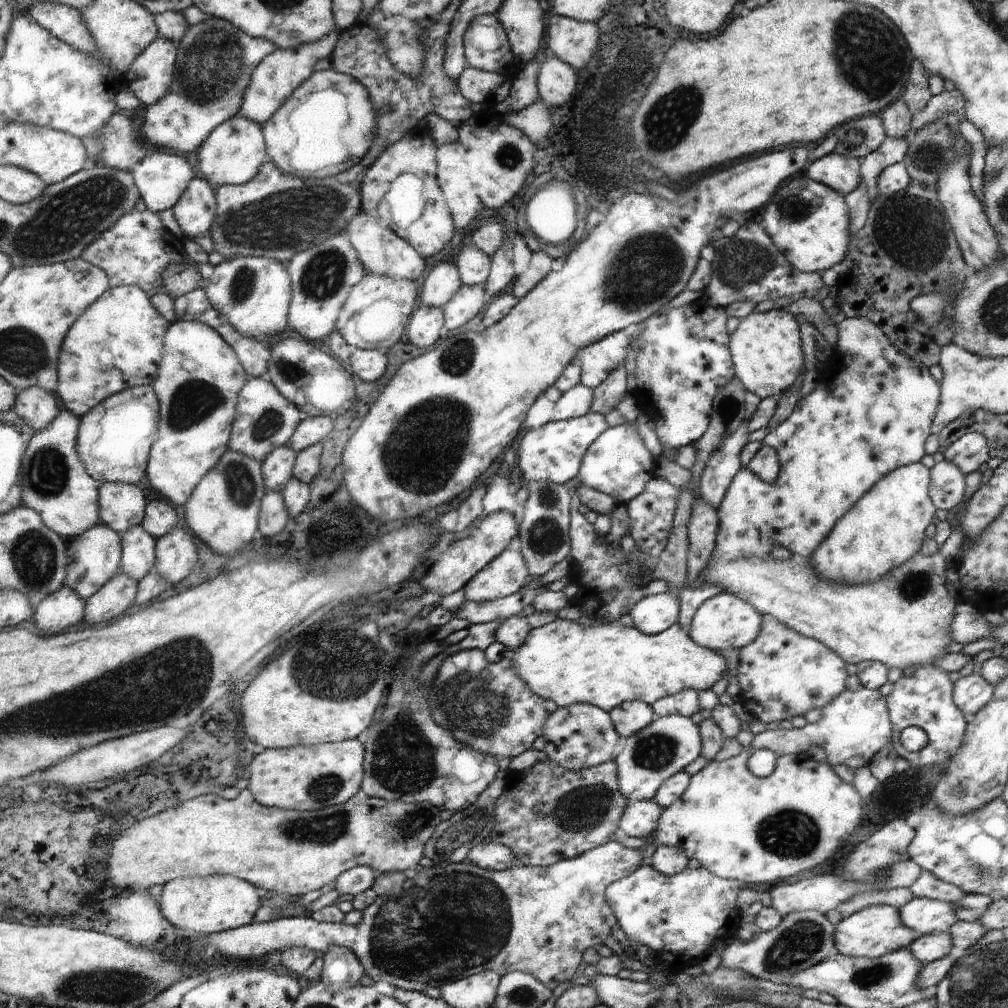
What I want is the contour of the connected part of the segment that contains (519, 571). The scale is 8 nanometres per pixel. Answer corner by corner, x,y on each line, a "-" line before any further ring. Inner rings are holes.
507,550
465,586
467,602
495,602
509,598
527,586
529,574
525,556

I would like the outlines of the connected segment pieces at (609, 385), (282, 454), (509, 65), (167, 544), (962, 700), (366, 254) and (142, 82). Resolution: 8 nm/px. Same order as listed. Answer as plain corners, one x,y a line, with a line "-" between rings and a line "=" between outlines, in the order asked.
621,364
613,372
609,372
609,376
593,390
595,398
591,404
591,412
605,414
613,410
621,398
629,396
625,390
625,384
627,384
627,372
625,372
625,364
=
281,446
267,460
263,462
263,476
267,480
267,488
271,492
285,492
289,480
295,478
295,464
297,464
299,452
295,448
=
499,16
475,18
465,36
465,48
469,66
503,74
511,80
517,80
525,66
515,54
515,48
=
173,528
167,536
157,540
157,566
169,584
181,582
197,564
197,544
183,528
=
981,674
961,676
955,682
955,704
967,718
977,714
993,698
993,686
=
361,210
347,228
351,242
355,244
359,258
363,260
365,268
369,274
377,274
377,276
391,276
391,278
405,278
405,280
419,280
421,276
425,276
427,270
427,262
425,256
411,244
407,242
403,236
395,234
391,226
381,224
375,216
371,216
369,212
=
159,34
159,38
139,56
139,60
135,60
133,68
125,74
125,82
133,88
133,92
137,94
137,98
143,102
143,106
153,106
159,100
163,100
169,92
171,92
171,84
175,82
175,70
177,70
177,56
179,56
179,48
173,40
163,38

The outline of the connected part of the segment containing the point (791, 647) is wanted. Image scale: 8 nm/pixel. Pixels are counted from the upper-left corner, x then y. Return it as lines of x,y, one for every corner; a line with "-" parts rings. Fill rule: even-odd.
763,616
761,634
739,650
739,664
737,664
737,684
739,684
739,698
737,702
753,716
753,720
767,722
779,722
779,720
791,720
797,714
805,714
809,708
823,708
827,706
837,694
843,690
845,682
845,662
831,652
825,644
819,644
819,640
805,638
799,632
787,628
773,616

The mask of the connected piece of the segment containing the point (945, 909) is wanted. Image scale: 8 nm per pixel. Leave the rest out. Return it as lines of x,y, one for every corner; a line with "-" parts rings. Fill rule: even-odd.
913,898
901,910
901,920
907,928
915,930
919,936
929,934
943,934
957,922
955,904
927,900
927,898

